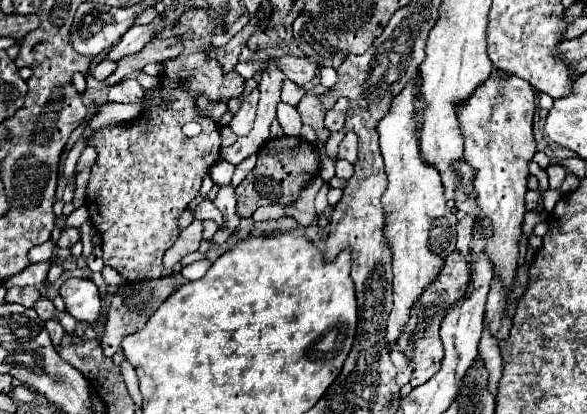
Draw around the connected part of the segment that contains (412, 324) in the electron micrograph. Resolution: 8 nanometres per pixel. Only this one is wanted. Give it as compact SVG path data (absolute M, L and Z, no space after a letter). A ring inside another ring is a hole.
M460 252L450 254L450 258L446 258L446 266L442 268L442 274L434 280L434 284L430 284L430 290L426 290L426 294L422 294L418 306L414 306L414 314L410 316L410 322L406 324L402 338L398 340L398 348L408 350L406 354L414 360L414 374L412 374L412 382L410 382L412 386L420 386L420 384L428 382L440 370L444 348L438 338L438 326L440 326L442 318L446 316L446 310L452 304L456 304L458 298L462 296L466 284L468 284L468 266L466 266L464 256Z

